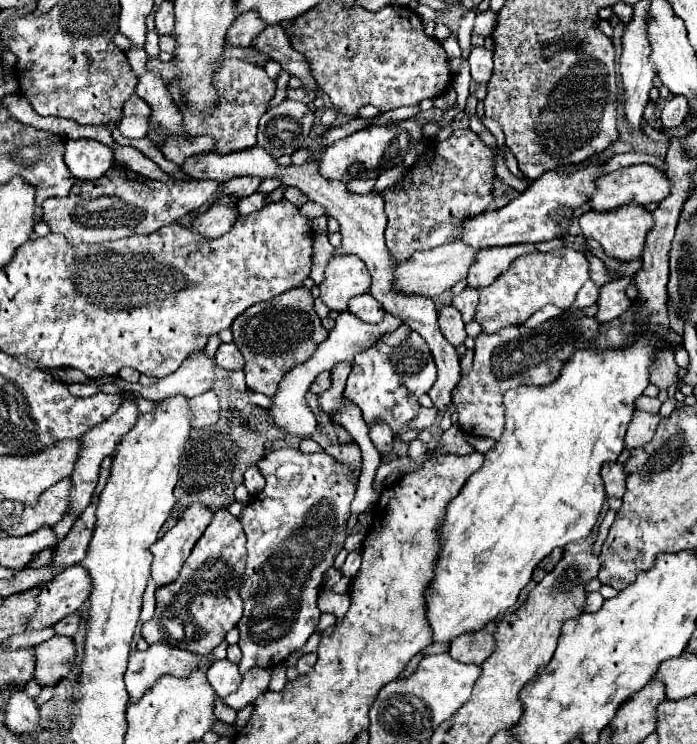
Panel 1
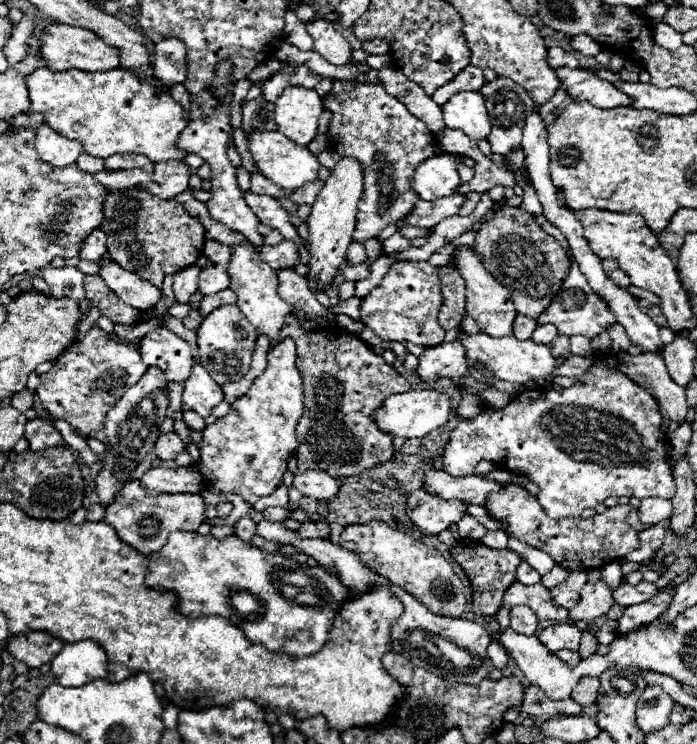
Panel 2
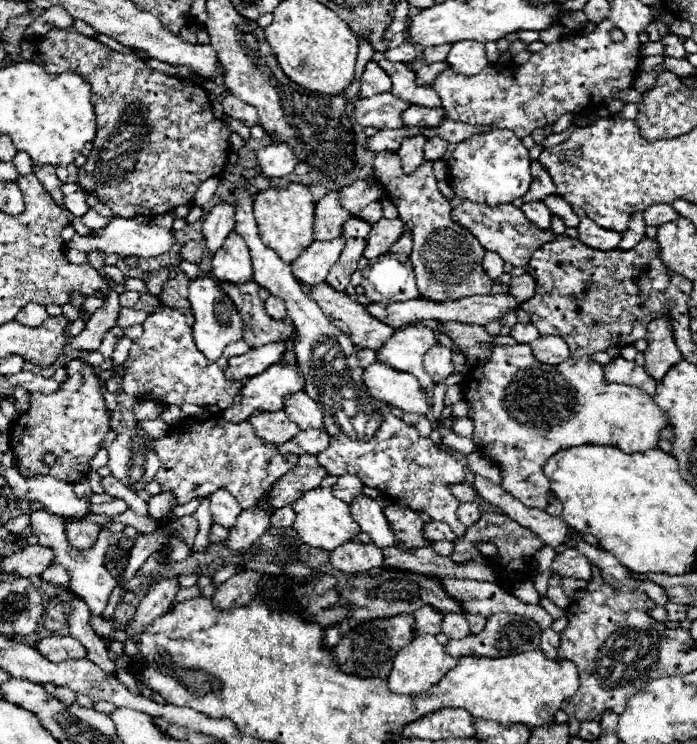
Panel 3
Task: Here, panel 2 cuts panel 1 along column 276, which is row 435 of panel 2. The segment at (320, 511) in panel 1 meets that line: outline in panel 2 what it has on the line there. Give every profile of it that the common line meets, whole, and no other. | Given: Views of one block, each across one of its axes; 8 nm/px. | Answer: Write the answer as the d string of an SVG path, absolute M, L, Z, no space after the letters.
M596 358L594 364L588 368L586 374L582 374L578 378L578 384L570 386L570 388L562 388L560 392L556 390L526 390L522 394L518 394L506 408L490 408L486 406L476 418L464 420L460 422L452 432L450 432L450 440L444 446L444 470L450 476L472 476L474 468L480 460L490 460L494 462L498 468L510 470L510 472L522 472L524 476L528 476L536 486L538 486L538 502L544 508L544 512L554 518L568 518L568 516L578 516L582 510L586 508L594 508L598 504L602 504L606 498L610 496L628 496L628 498L672 498L676 492L676 484L672 478L672 472L668 468L668 460L666 460L666 434L660 430L660 422L662 422L662 414L660 414L660 406L656 402L656 398L646 392L642 386L638 386L630 376L626 376L624 372L620 372L618 368L610 368L608 366L610 358Z

